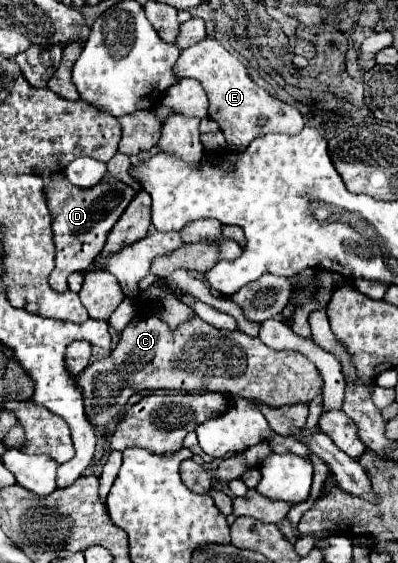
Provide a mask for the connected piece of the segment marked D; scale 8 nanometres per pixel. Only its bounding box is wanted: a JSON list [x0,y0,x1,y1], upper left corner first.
[41,173,137,291]

